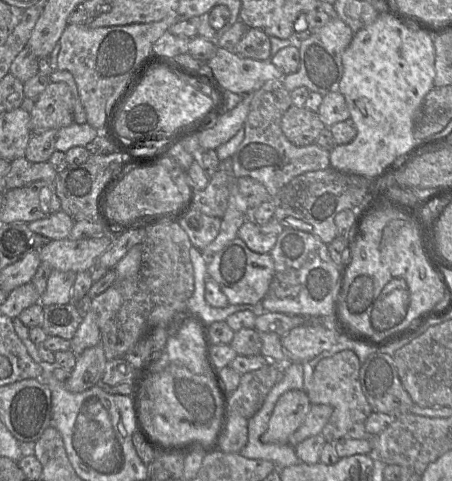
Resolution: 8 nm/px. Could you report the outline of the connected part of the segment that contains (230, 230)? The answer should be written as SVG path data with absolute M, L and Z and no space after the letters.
M237 179L231 188L227 209L221 218L221 227L215 240L201 250L205 258L213 257L228 243L238 237L239 228L249 220L249 208L244 197L241 195Z

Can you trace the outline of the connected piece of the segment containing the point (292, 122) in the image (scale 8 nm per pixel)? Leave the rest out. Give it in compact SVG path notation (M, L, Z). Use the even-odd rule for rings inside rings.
M293 104L281 119L282 132L296 146L307 146L315 143L325 127L326 125L317 112Z

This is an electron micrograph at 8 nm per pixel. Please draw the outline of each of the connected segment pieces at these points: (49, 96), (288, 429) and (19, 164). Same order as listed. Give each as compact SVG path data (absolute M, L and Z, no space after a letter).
M50 82L34 101L29 114L32 134L71 125L74 121L70 87L64 82Z
M289 390L282 394L275 404L261 442L288 444L289 437L305 420L310 405L307 394L302 390Z
M25 157L16 158L10 162L6 189L20 188L35 181L54 182L57 174L49 162L34 163Z

